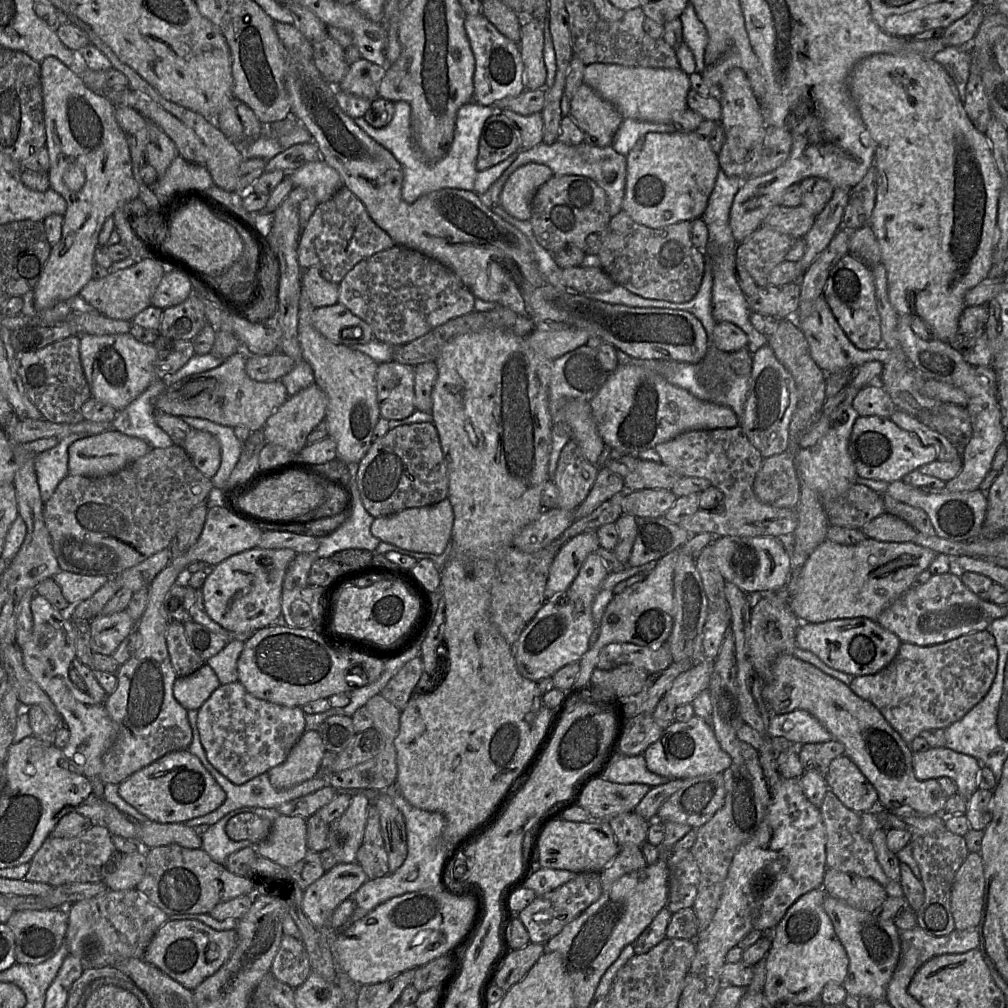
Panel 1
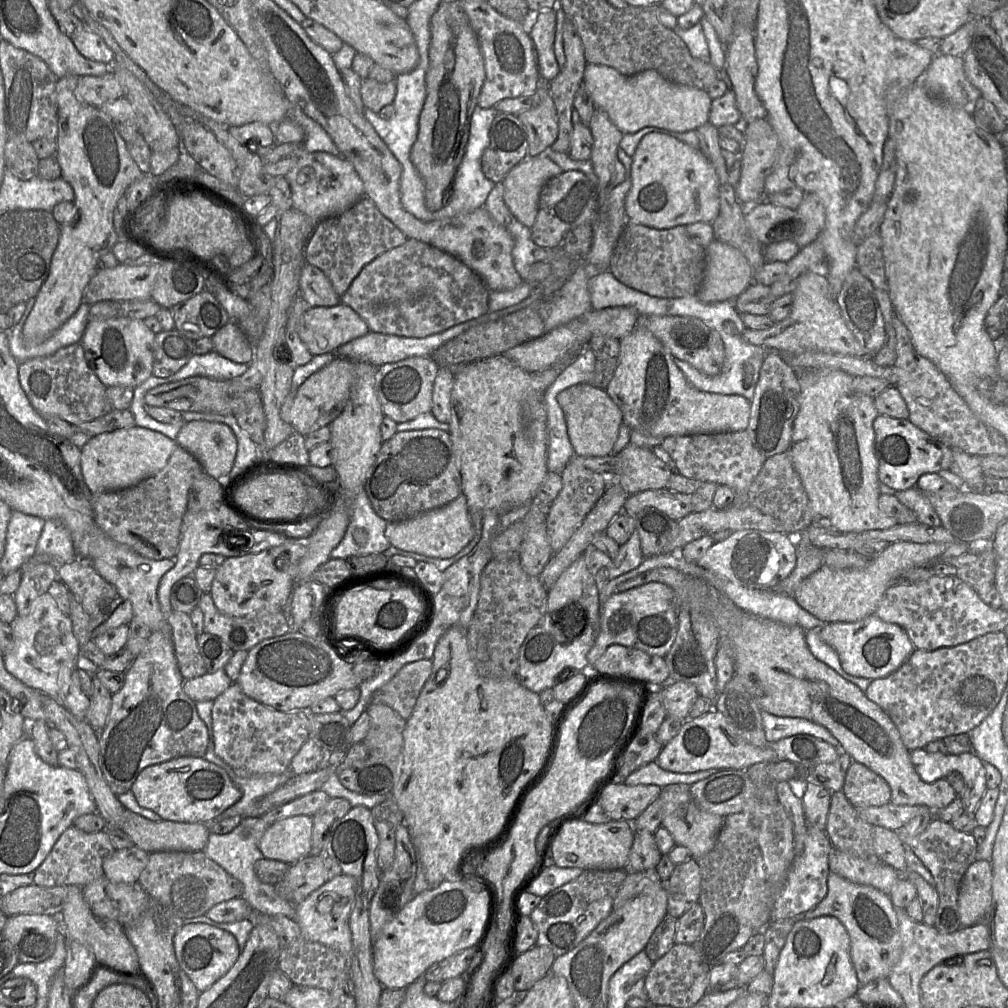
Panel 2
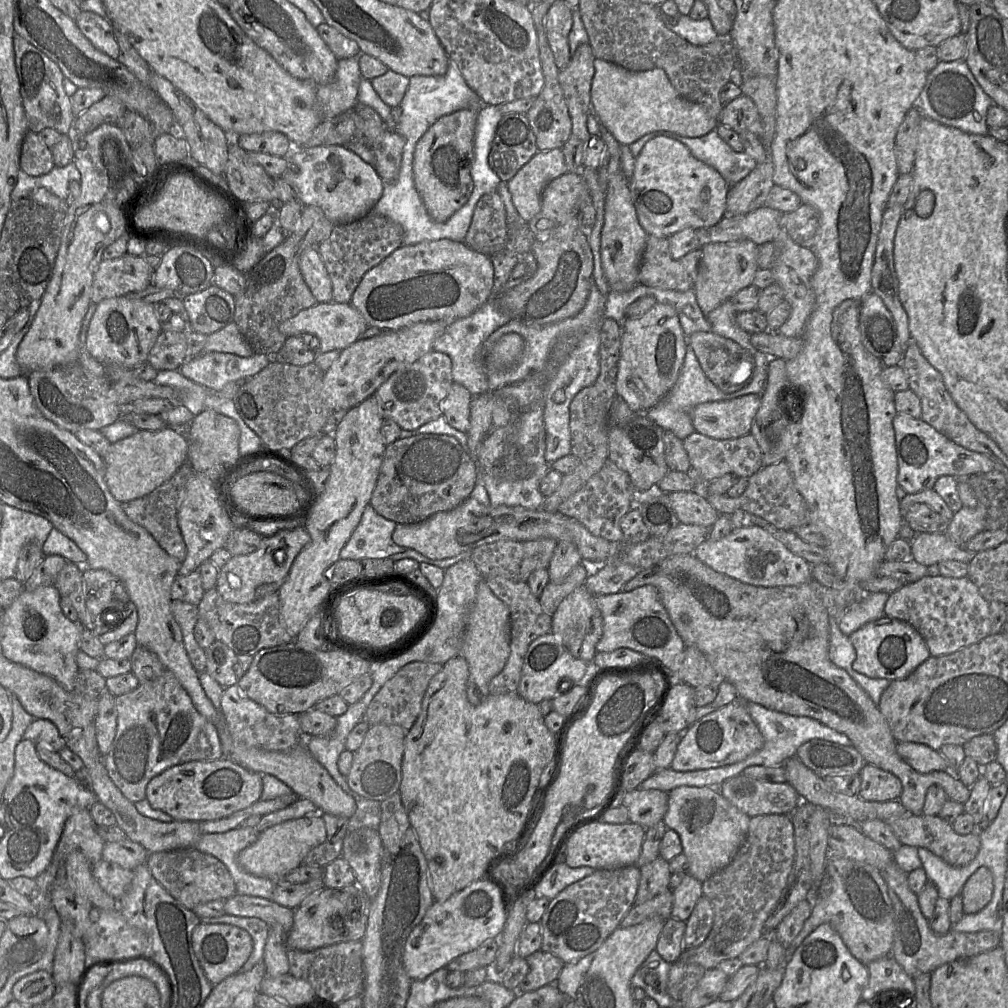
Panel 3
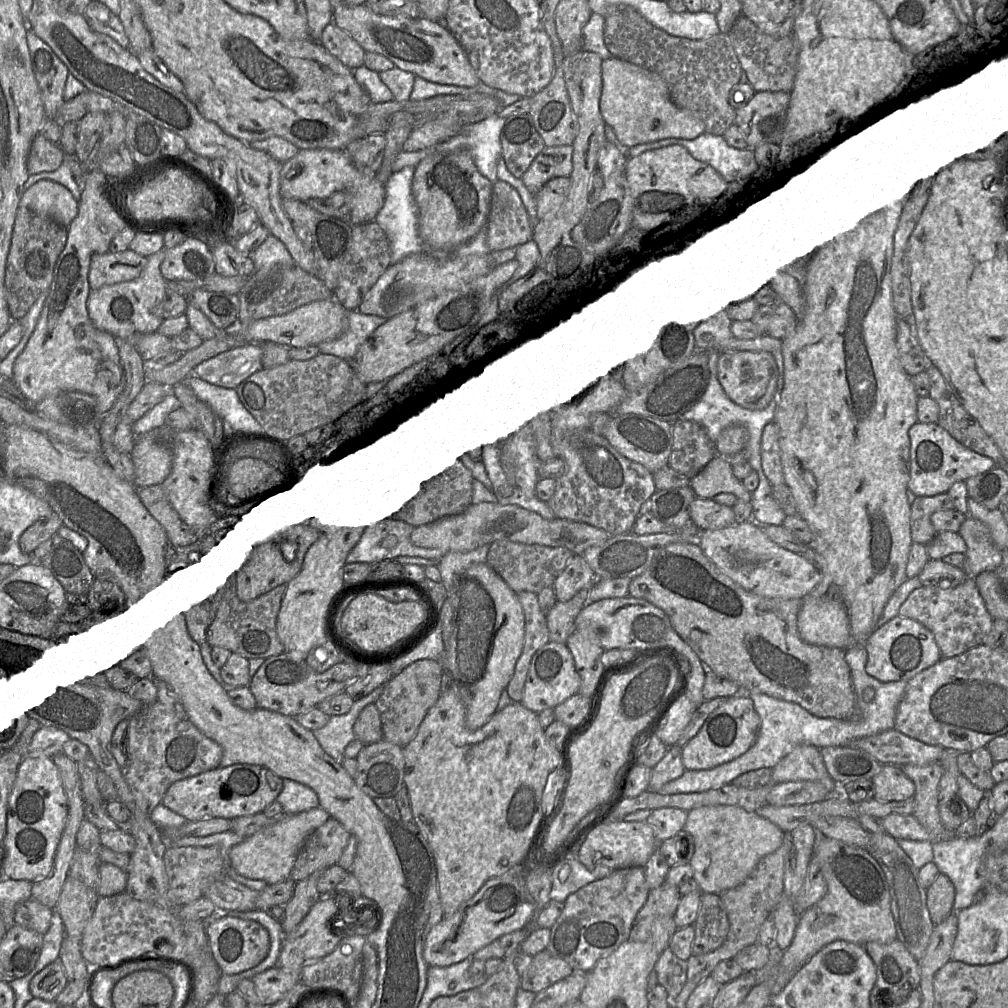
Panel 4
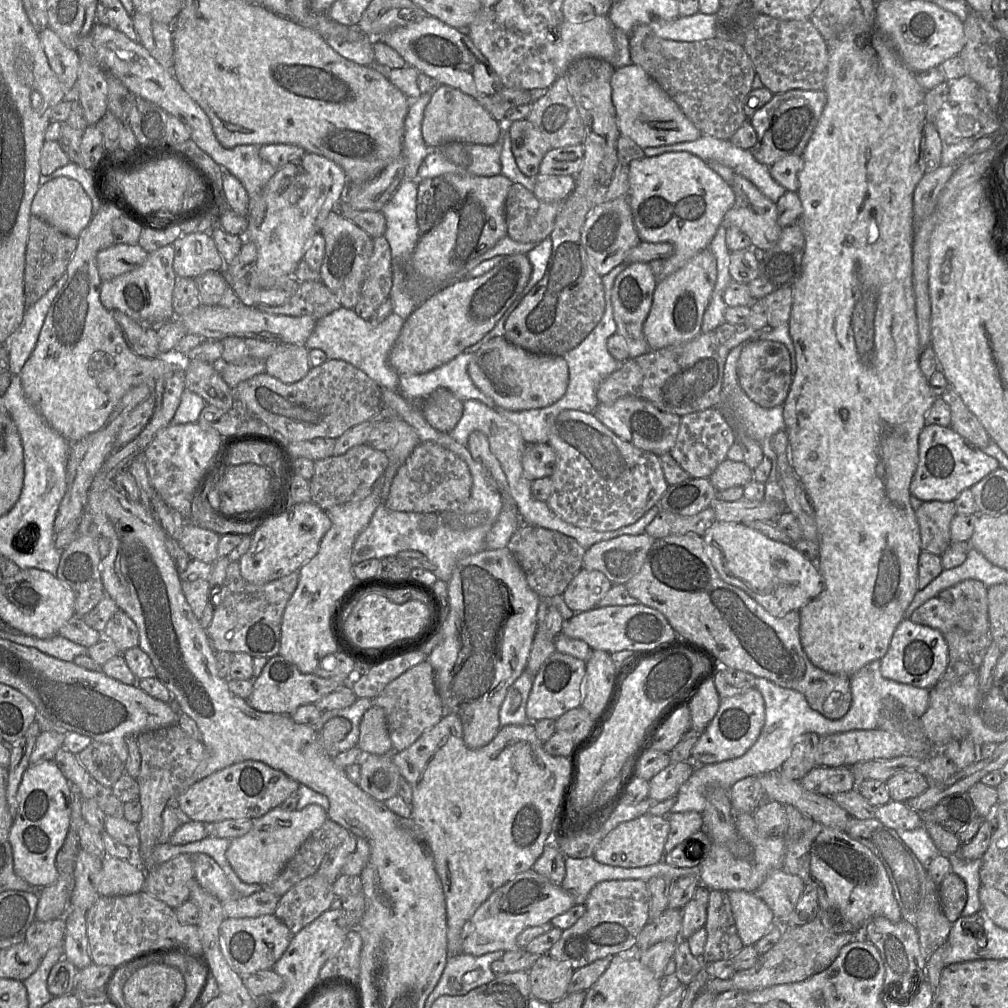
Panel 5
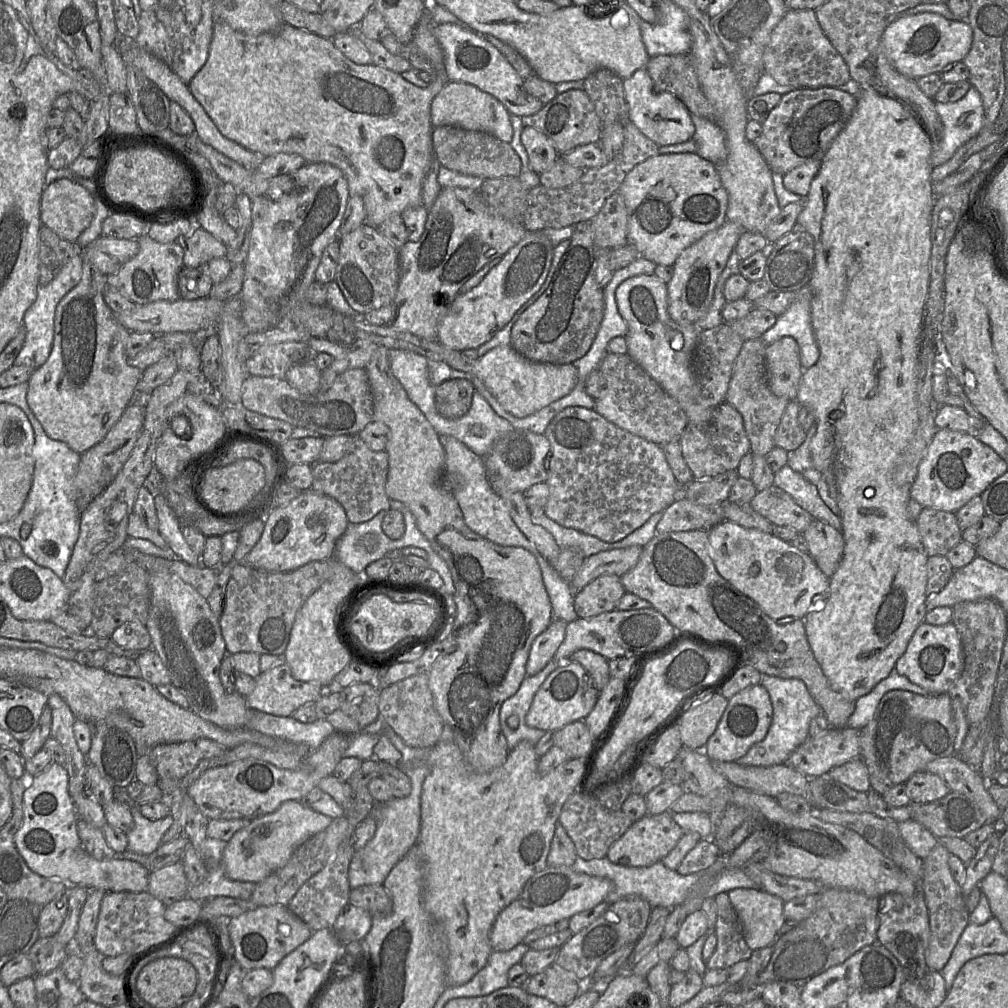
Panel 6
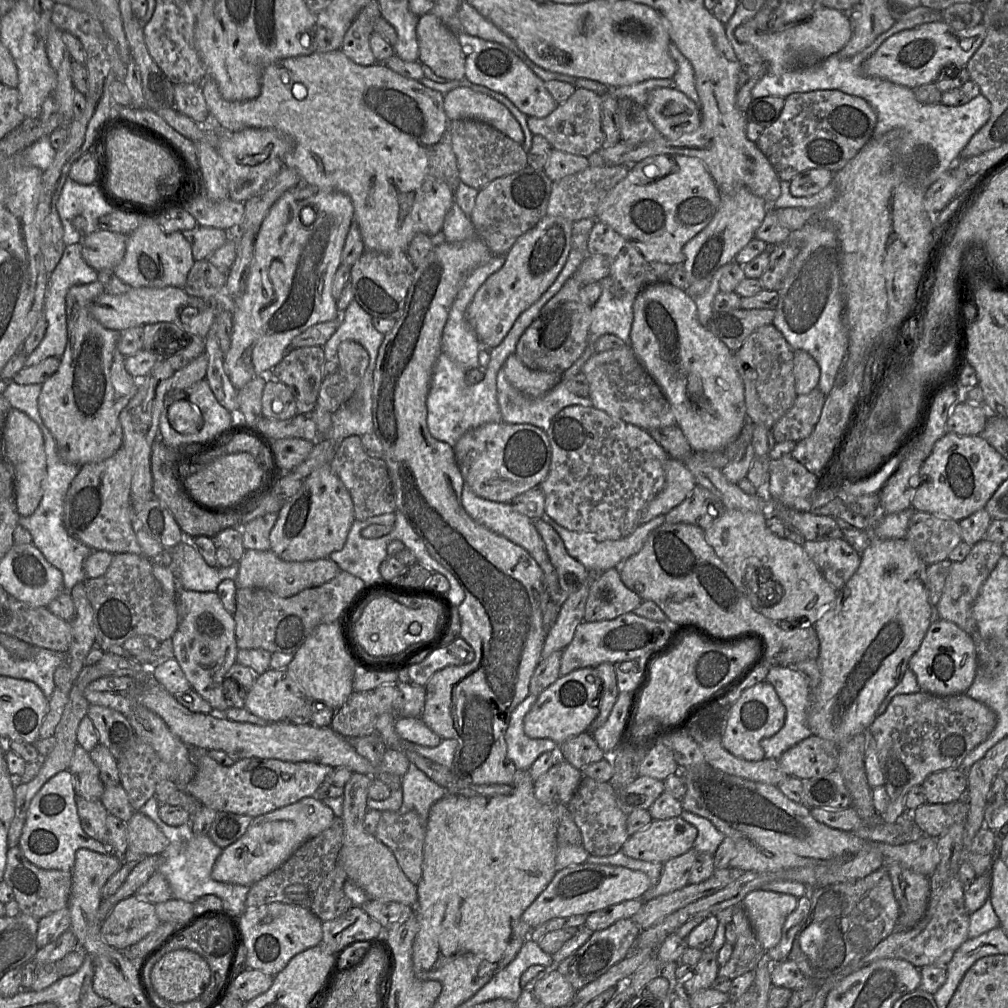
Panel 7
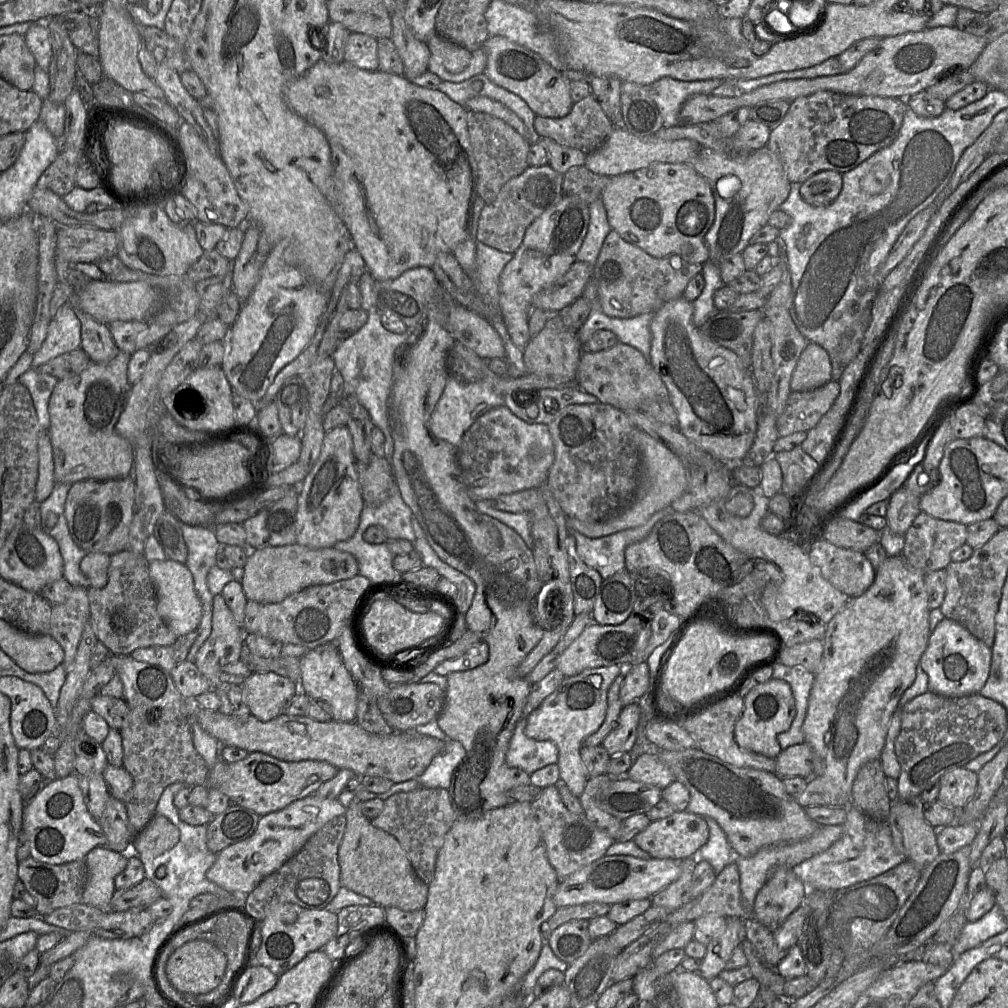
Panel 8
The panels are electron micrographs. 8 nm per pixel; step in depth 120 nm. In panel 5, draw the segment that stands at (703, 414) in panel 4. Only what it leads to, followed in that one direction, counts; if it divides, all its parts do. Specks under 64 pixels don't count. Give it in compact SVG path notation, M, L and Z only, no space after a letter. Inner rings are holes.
M742 346L732 349L727 355L722 382L722 401L727 401L737 421L737 427L743 427L745 433L756 440L762 447L765 458L769 458L772 464L775 461L775 453L771 447L771 437L784 428L783 408L775 406L770 409L763 408L754 403L742 390L736 375L736 364L738 363Z

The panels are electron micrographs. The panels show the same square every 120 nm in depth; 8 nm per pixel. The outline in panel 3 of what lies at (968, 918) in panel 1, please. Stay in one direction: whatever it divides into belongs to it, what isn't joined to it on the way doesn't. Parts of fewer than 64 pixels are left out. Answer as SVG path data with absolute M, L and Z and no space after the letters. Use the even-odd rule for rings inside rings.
M980 867L965 883L961 896L964 914L975 914L984 909L992 899L994 890L991 871Z

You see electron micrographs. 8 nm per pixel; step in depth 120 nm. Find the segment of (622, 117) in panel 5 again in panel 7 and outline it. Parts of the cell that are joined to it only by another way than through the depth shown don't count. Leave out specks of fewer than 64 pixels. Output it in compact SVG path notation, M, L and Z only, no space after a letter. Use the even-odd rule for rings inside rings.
M677 88L652 90L645 105L651 122L669 139L695 131L702 122L699 106Z

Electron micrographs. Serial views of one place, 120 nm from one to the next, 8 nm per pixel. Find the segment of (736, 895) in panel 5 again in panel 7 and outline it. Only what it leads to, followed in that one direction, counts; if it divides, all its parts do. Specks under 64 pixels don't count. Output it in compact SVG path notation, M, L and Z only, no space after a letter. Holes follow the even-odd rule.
M765 890L752 891L742 900L741 905L764 951L779 943L783 925L797 904L794 895Z

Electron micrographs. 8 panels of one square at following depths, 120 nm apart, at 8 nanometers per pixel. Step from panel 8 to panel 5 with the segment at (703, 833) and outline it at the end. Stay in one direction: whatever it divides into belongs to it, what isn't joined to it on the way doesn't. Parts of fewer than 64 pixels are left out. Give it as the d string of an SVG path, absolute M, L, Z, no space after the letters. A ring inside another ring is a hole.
M646 813L634 820L621 823L609 832L599 843L592 857L599 863L621 868L645 867L659 863L664 857L664 846L669 830L666 817Z

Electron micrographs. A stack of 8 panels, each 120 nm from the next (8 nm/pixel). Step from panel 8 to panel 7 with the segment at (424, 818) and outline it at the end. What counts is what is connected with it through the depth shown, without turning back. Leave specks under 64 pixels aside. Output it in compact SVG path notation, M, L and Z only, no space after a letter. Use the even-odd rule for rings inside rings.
M383 812L374 835L393 852L404 874L417 885L422 878L426 835L426 823L417 812Z

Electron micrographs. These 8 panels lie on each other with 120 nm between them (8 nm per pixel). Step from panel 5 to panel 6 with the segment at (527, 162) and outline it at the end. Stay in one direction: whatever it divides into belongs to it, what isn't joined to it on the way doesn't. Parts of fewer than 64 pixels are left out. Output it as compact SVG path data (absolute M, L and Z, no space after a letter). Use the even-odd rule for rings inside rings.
M524 126L521 142L527 151L530 169L538 175L549 170L558 159L559 153L551 140L536 128Z

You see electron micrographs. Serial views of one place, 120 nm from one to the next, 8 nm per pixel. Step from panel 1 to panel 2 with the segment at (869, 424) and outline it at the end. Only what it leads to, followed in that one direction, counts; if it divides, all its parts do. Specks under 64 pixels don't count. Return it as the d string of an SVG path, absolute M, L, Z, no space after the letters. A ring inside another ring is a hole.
M879 415L873 422L875 453L878 460L879 481L896 491L917 486L918 479L925 473L949 470L952 450L949 446L931 437L908 419L897 419Z

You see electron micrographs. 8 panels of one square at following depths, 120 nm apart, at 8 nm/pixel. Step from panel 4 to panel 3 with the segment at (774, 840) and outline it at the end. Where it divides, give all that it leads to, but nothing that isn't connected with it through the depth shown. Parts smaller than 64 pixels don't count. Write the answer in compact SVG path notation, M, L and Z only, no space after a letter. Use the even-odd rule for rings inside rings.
M681 786L668 792L668 809L663 822L680 836L683 853L689 861L688 873L703 883L732 861L745 839L750 818L725 799L716 788Z

